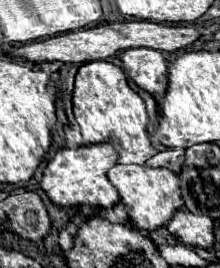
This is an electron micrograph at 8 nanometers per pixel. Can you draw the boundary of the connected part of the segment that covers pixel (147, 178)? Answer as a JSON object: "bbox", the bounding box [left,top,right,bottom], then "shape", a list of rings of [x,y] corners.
{"bbox":[108,164,182,230],"shape":[[[116,164],[108,170],[108,180],[118,190],[120,200],[124,202],[132,224],[140,230],[156,230],[160,226],[166,226],[166,222],[170,222],[174,212],[178,212],[182,208],[180,180],[168,168]]]}

